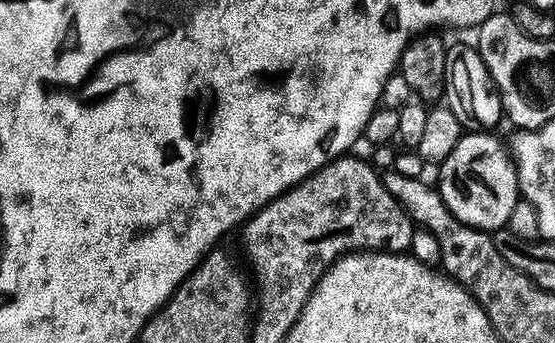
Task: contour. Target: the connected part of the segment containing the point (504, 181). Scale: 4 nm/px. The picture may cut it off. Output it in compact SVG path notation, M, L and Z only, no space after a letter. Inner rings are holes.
M466 131L463 132L460 143L452 147L452 155L440 163L442 169L438 173L436 188L444 203L466 225L471 225L473 229L483 231L493 231L496 229L507 228L509 215L520 199L518 192L518 172L514 169L514 163L507 146L502 145L494 138L495 134L490 131Z

